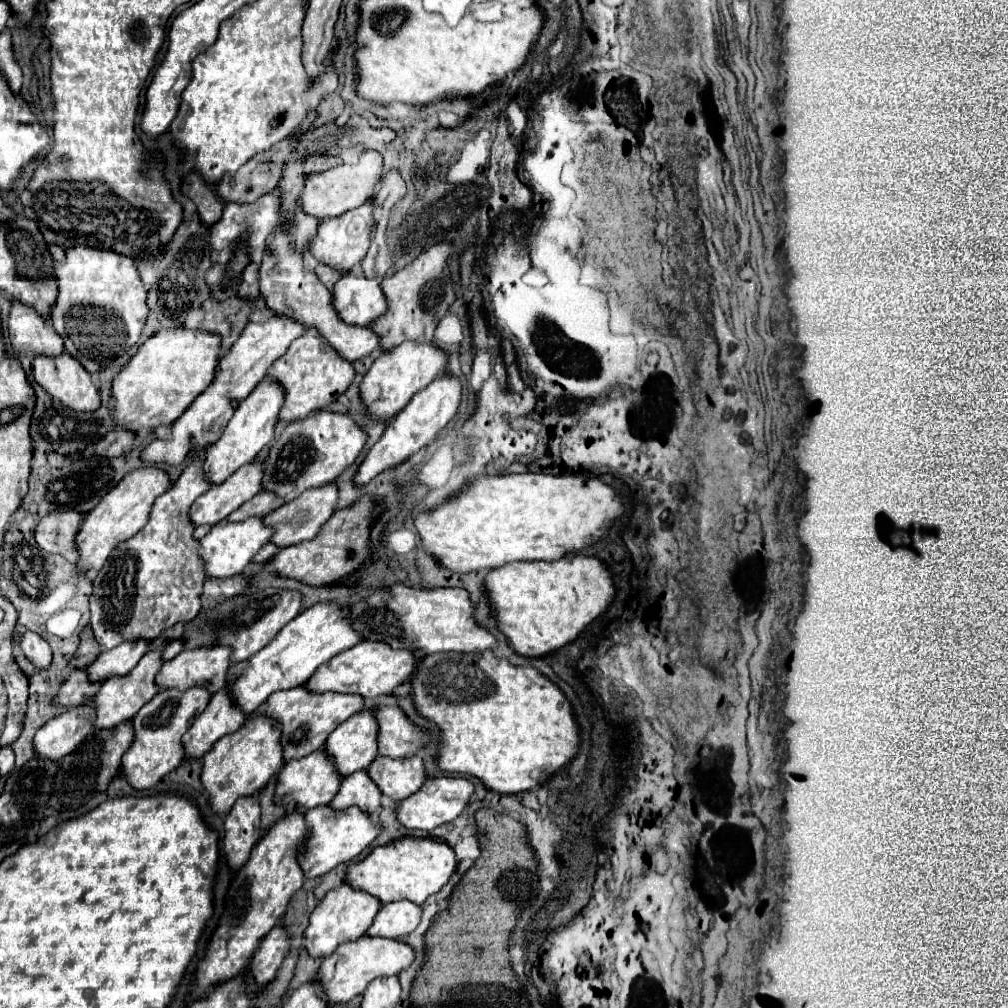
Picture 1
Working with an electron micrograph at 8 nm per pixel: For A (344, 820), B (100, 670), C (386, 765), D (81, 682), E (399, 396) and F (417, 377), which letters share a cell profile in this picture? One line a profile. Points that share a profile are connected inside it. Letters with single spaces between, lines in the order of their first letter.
A
B
C
D
E F

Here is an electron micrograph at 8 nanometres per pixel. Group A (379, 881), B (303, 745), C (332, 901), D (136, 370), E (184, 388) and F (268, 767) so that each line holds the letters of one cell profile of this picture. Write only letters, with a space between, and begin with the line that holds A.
A
B
C
D E
F

